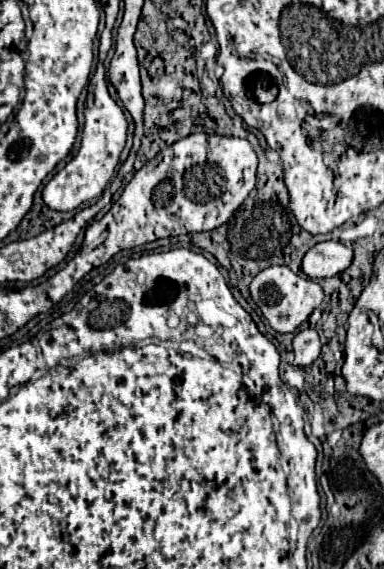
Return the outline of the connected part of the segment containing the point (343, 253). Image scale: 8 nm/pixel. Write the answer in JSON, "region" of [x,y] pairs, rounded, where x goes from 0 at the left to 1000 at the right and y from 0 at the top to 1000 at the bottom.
{"region":[[[841,424],[810,434],[784,462],[784,473],[810,490],[867,487],[898,476],[919,459],[919,438],[883,424]]]}

